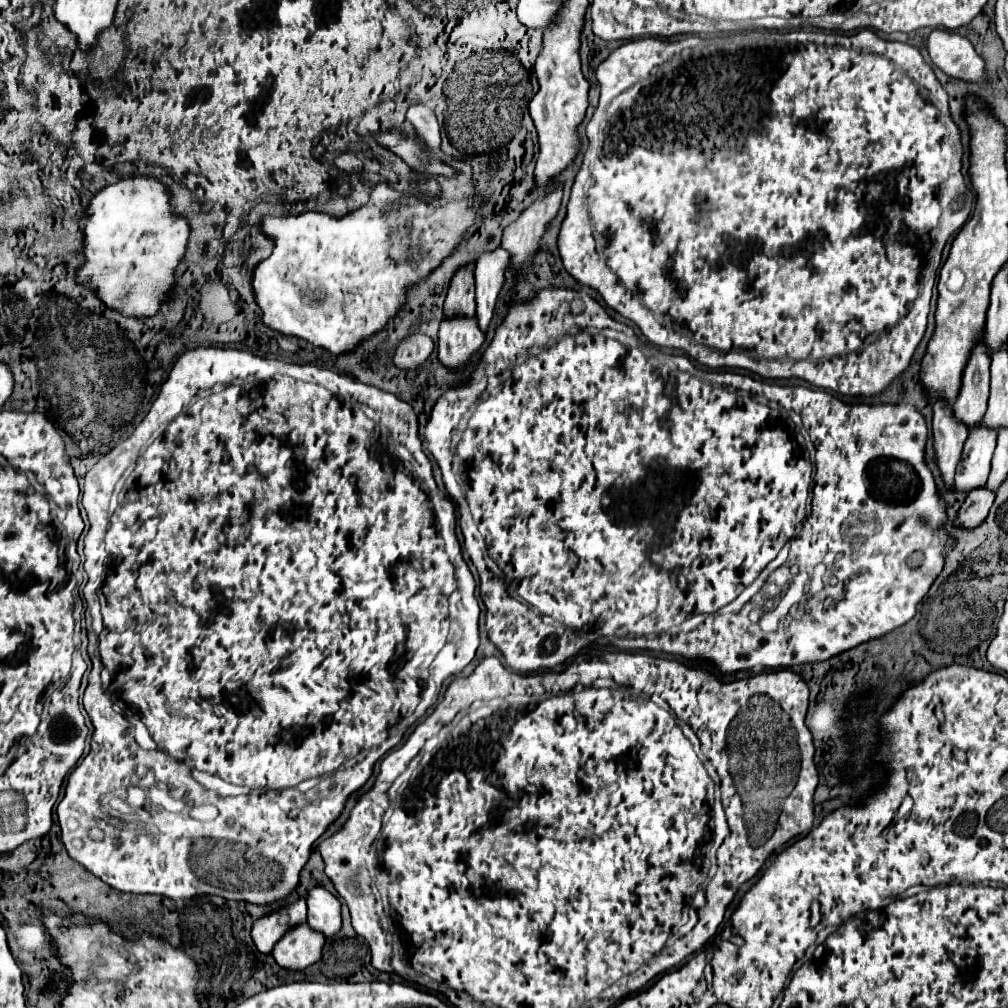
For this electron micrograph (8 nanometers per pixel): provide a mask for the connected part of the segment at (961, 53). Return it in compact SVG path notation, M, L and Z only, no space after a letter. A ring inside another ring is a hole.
M932 30L928 36L928 54L946 74L968 82L986 80L984 60L974 52L966 36L952 30Z

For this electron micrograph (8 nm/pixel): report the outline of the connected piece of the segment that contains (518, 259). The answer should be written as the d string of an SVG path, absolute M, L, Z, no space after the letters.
M562 182L554 184L542 198L534 200L520 216L504 228L502 246L510 252L512 264L522 266L532 252L538 248L538 242L546 230L546 224L556 216L562 200Z

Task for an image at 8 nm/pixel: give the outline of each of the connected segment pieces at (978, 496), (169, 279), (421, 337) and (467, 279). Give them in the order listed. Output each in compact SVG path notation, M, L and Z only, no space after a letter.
M986 486L974 488L972 492L968 492L966 502L962 504L962 508L958 512L956 524L964 526L964 528L974 528L976 524L982 524L984 516L988 514L988 510L994 502L994 496L996 494L992 490L988 490Z
M134 176L110 184L96 192L88 206L90 222L86 226L86 240L84 240L84 254L86 264L78 272L78 282L94 288L98 298L110 306L120 310L126 316L152 316L158 312L160 302L174 286L174 268L180 264L190 228L184 218L172 216L168 204L168 190L154 178L148 176Z
M412 332L406 338L402 338L396 346L396 354L394 354L394 364L398 364L398 368L416 368L420 364L424 364L424 360L430 356L434 344L426 334L420 332Z
M474 262L466 264L460 268L448 288L446 304L444 304L444 314L454 316L454 314L466 314L474 316L476 302L474 302Z

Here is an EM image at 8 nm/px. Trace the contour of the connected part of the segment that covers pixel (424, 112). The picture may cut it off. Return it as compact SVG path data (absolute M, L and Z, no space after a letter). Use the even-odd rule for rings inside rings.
M424 104L410 106L406 118L412 122L416 132L420 134L420 140L430 150L438 150L440 148L440 124L438 124L434 112L428 106L424 106Z

